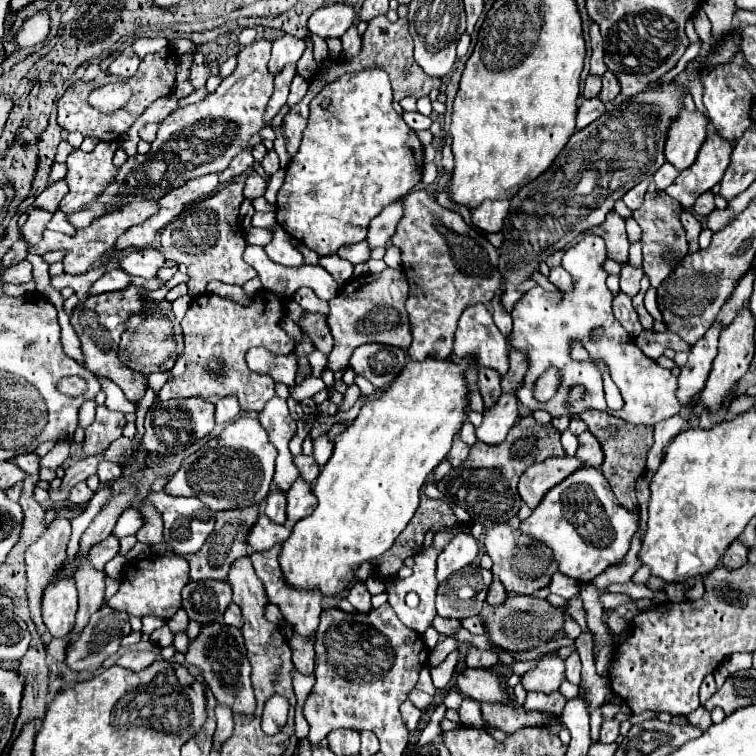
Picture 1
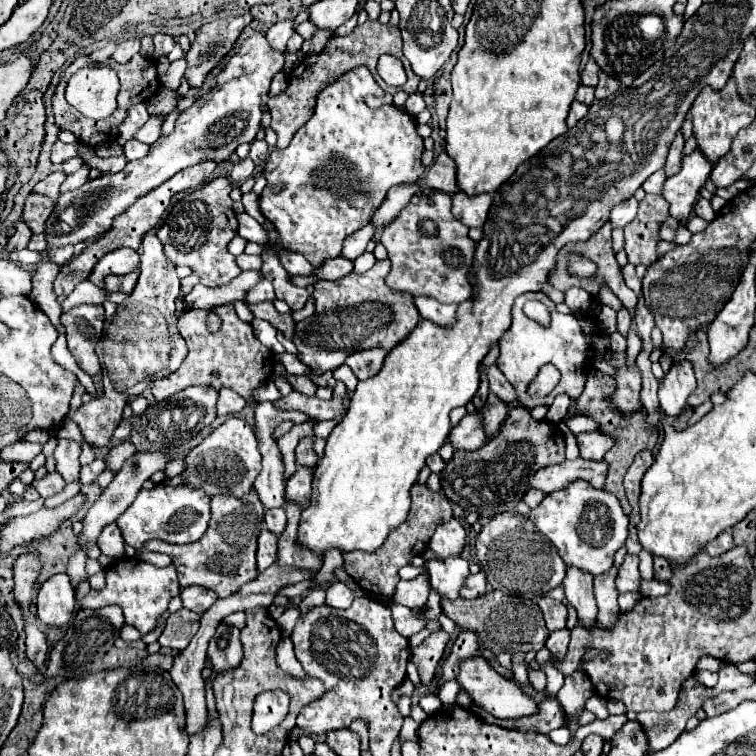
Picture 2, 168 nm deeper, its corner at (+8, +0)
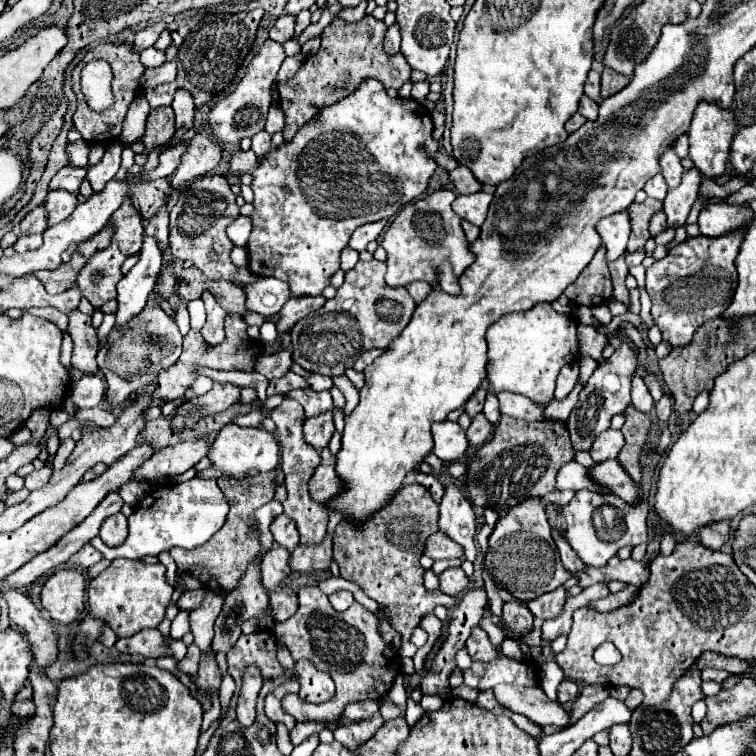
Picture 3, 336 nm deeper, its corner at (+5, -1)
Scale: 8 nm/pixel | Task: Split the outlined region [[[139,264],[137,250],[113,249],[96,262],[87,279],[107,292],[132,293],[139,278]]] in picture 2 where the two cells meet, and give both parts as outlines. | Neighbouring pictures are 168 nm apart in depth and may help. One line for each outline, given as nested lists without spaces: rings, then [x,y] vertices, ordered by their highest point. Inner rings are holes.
[[[122,247],[113,249],[110,253],[106,253],[101,259],[96,262],[94,268],[87,279],[94,285],[105,289],[105,279],[109,275],[122,276],[133,272],[139,268],[139,254],[137,250],[130,247]]]
[[[139,268],[134,269],[133,272],[122,276],[112,276],[109,275],[105,279],[105,291],[107,292],[122,292],[122,293],[132,293],[134,286],[137,285],[139,278]]]

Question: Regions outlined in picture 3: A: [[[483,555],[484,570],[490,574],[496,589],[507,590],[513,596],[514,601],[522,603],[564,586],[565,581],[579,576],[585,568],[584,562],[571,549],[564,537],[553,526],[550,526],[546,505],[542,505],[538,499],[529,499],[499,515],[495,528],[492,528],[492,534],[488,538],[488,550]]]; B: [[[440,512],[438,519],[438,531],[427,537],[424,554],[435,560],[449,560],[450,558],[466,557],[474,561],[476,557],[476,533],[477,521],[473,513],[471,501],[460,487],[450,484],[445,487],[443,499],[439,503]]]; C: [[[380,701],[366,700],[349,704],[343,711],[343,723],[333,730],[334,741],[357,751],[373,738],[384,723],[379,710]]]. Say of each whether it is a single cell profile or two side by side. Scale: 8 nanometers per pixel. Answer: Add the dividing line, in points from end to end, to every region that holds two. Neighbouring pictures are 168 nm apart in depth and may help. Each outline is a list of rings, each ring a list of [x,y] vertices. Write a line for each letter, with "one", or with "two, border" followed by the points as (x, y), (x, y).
A: two, border (554, 529), (551, 534), (558, 550), (560, 562), (572, 576)
B: two, border (437, 531), (453, 539), (463, 550), (464, 556)
C: two, border (379, 713), (377, 712), (369, 718), (358, 721), (344, 721)

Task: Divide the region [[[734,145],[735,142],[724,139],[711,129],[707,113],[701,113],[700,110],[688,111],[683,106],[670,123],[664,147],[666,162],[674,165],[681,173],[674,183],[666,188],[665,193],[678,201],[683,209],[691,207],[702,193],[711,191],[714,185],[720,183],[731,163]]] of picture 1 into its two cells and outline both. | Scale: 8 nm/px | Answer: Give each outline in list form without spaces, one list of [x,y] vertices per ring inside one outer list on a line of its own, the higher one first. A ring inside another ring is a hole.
[[[683,106],[667,130],[664,147],[666,162],[680,172],[690,167],[696,161],[710,129],[707,113],[688,111]]]
[[[710,129],[696,161],[679,173],[665,193],[678,201],[683,209],[691,207],[702,193],[711,191],[714,185],[720,183],[731,163],[734,145],[735,142],[724,139],[714,129]]]

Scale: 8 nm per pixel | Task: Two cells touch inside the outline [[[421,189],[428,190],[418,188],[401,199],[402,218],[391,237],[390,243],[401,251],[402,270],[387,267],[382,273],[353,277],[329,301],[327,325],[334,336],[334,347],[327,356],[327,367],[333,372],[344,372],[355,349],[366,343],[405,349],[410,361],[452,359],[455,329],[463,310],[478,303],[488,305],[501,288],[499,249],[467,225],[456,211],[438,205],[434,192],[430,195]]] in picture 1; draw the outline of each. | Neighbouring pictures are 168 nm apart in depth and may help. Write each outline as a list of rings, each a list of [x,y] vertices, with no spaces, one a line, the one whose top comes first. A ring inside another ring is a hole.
[[[418,188],[401,199],[402,218],[398,221],[390,242],[401,251],[402,270],[410,286],[405,307],[409,316],[412,341],[406,352],[410,361],[417,362],[425,359],[452,359],[455,329],[463,310],[478,303],[488,305],[501,288],[500,281],[503,278],[499,268],[499,249],[482,233],[467,225],[456,211],[438,205],[434,192],[431,191],[430,195],[426,191],[420,191],[421,189],[428,190]]]
[[[387,267],[382,273],[353,277],[341,286],[329,301],[327,325],[334,336],[334,347],[327,356],[327,367],[333,372],[344,372],[360,345],[379,343],[407,349],[412,341],[406,301],[410,286],[403,270]]]

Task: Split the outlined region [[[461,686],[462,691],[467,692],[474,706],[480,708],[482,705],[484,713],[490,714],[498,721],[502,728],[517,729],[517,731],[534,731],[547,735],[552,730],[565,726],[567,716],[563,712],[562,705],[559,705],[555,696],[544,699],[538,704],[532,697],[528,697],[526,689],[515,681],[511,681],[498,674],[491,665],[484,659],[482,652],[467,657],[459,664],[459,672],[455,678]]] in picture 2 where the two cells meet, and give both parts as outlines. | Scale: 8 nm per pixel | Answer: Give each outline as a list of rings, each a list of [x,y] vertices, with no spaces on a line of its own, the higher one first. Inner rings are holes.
[[[482,652],[467,657],[459,664],[459,672],[455,678],[462,691],[467,692],[474,706],[482,705],[484,713],[490,714],[495,719],[512,719],[534,715],[539,712],[539,704],[528,697],[526,689],[515,681],[511,681],[498,674],[484,659]]]
[[[555,696],[540,701],[539,712],[519,719],[501,719],[498,721],[502,728],[517,729],[517,731],[534,731],[547,735],[552,730],[565,726],[568,714],[563,712],[562,705],[559,705]]]

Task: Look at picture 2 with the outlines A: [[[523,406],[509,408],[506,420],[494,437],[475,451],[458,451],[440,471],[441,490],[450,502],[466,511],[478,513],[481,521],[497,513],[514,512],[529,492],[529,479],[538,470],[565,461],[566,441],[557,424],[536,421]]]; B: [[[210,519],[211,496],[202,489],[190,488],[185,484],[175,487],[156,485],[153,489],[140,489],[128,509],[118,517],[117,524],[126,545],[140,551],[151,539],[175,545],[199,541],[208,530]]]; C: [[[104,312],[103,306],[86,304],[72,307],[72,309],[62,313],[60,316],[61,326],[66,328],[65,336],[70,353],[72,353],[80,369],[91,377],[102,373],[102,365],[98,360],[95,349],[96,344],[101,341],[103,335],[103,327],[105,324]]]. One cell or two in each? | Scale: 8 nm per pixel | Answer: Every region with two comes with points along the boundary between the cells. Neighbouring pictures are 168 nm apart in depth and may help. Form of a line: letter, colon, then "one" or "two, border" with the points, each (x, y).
A: one
B: one
C: one

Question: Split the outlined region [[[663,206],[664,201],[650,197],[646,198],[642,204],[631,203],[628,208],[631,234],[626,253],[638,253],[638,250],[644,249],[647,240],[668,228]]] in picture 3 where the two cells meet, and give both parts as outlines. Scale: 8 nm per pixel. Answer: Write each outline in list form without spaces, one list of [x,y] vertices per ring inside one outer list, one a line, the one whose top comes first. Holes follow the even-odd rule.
[[[646,198],[642,204],[631,203],[629,216],[631,222],[631,234],[626,246],[626,253],[638,253],[642,250],[652,236],[649,233],[649,224],[654,214],[663,211],[664,201],[657,198]]]
[[[659,211],[657,214],[654,214],[653,218],[651,218],[651,222],[649,224],[649,233],[651,236],[657,236],[660,232],[663,232],[668,228],[666,214],[664,211]]]

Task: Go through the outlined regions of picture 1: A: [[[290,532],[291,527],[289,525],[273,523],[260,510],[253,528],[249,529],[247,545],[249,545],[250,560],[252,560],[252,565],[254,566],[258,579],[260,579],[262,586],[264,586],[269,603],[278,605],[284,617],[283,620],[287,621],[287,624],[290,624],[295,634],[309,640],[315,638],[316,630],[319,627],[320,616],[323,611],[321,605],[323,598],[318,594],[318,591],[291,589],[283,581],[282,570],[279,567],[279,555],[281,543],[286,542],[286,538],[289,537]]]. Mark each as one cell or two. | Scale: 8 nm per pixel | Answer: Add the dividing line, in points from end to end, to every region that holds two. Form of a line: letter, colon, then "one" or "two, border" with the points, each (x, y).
A: two, border (280, 544), (276, 543), (263, 551), (252, 550), (249, 552)

